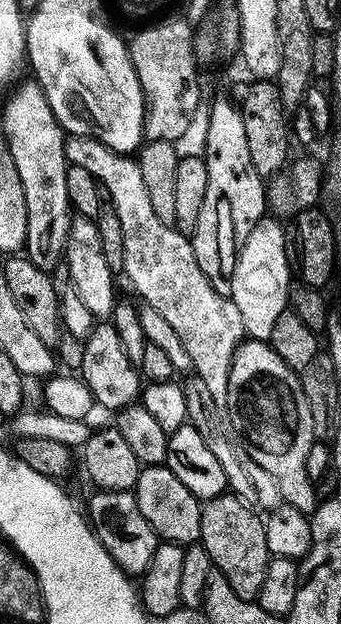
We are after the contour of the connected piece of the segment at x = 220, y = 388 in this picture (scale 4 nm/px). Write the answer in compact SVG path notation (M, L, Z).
M93 137L67 138L66 161L67 164L88 169L88 173L92 173L92 177L104 188L109 202L120 217L120 225L124 225L125 278L130 278L131 285L142 294L141 302L145 306L156 309L156 313L160 313L160 317L164 317L164 321L168 321L168 325L176 329L180 341L184 341L184 349L188 349L188 354L194 362L193 374L203 379L212 397L218 403L225 405L228 401L228 381L232 361L238 348L247 338L240 309L236 309L233 299L221 295L212 285L212 281L204 277L204 269L200 269L200 261L196 261L193 242L181 232L165 226L156 217L138 161L129 155L117 155L115 151L108 149L99 139Z

